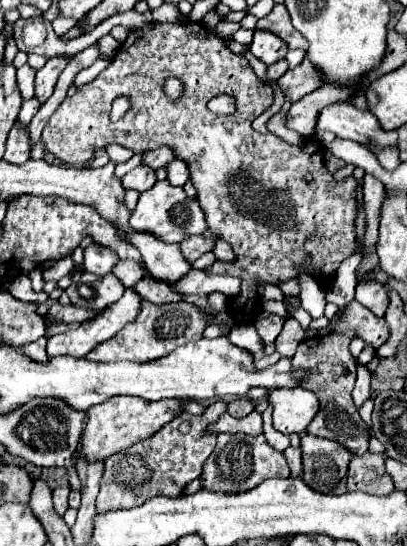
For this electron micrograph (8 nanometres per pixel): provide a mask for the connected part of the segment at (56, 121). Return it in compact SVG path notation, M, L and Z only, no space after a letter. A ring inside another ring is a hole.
M147 23L145 27L129 33L121 51L113 57L113 63L103 70L95 81L79 87L73 97L67 97L57 107L57 111L45 125L41 137L47 153L53 153L59 161L69 165L87 163L89 159L93 159L95 149L105 149L111 143L123 145L133 153L145 153L161 145L173 147L177 151L177 157L187 161L189 165L191 181L197 189L197 201L205 213L207 227L219 237L227 239L235 253L235 261L217 259L211 267L205 269L205 273L241 279L241 293L229 299L229 309L237 311L229 311L229 315L235 319L235 323L249 323L257 317L255 309L249 307L259 303L259 281L279 285L279 281L297 277L293 265L301 263L305 253L313 255L313 263L309 269L313 277L331 277L335 275L339 263L355 249L355 179L349 177L337 183L333 175L325 169L321 143L317 141L305 141L303 147L291 147L271 133L255 133L251 129L251 121L265 113L267 107L271 107L271 103L271 85L259 81L243 55L229 51L223 39L209 35L209 31L199 23ZM161 75L175 75L183 81L185 91L177 103L171 103L165 95L161 95ZM221 93L233 95L237 99L237 111L229 117L215 115L207 109L207 101ZM117 95L131 97L131 111L121 121L111 123L111 101ZM305 173L313 173L313 181L305 181Z

